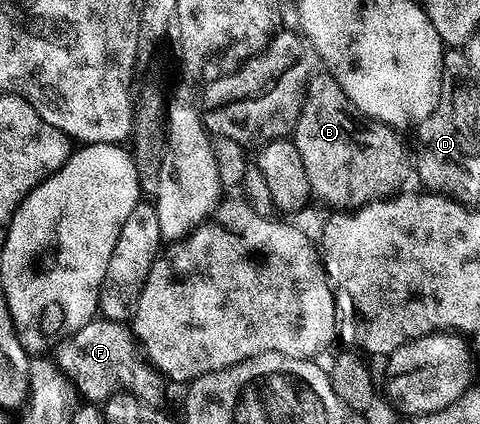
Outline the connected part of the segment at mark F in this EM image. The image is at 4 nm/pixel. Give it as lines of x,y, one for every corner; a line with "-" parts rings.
91,320
82,330
61,340
54,349
54,363
88,402
103,402
125,391
147,404
159,405
164,396
165,377
138,351
131,327
118,320

